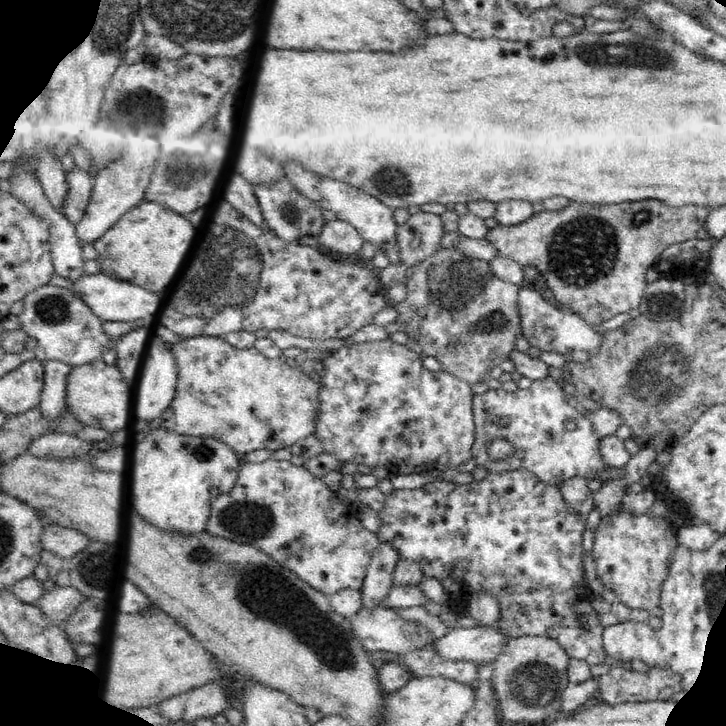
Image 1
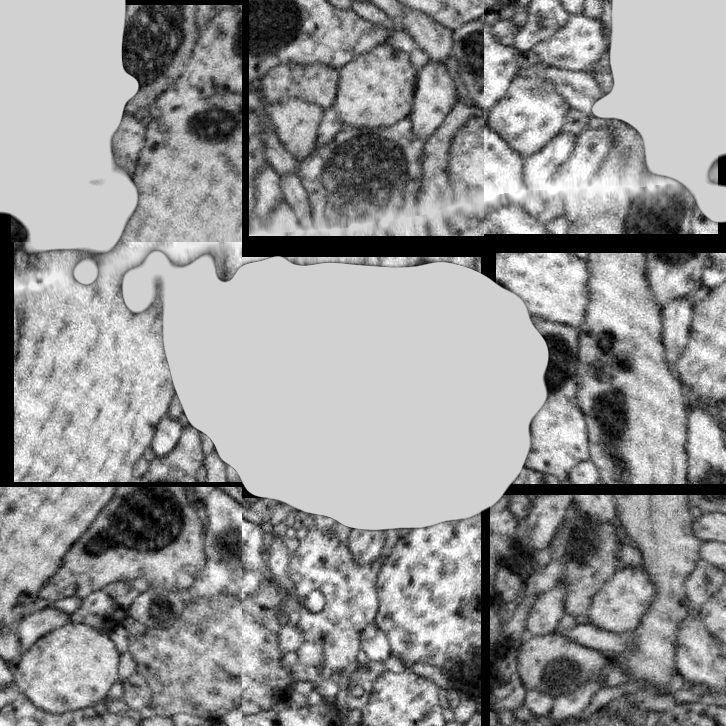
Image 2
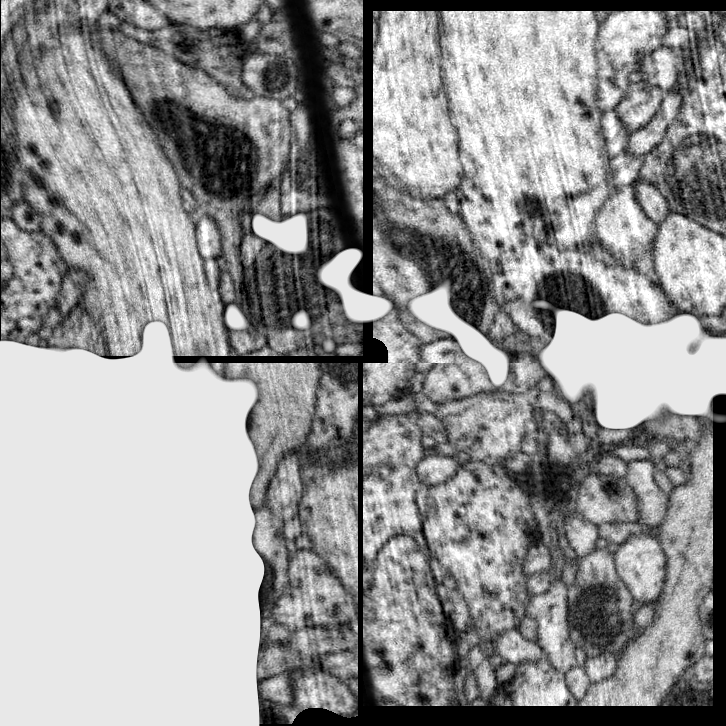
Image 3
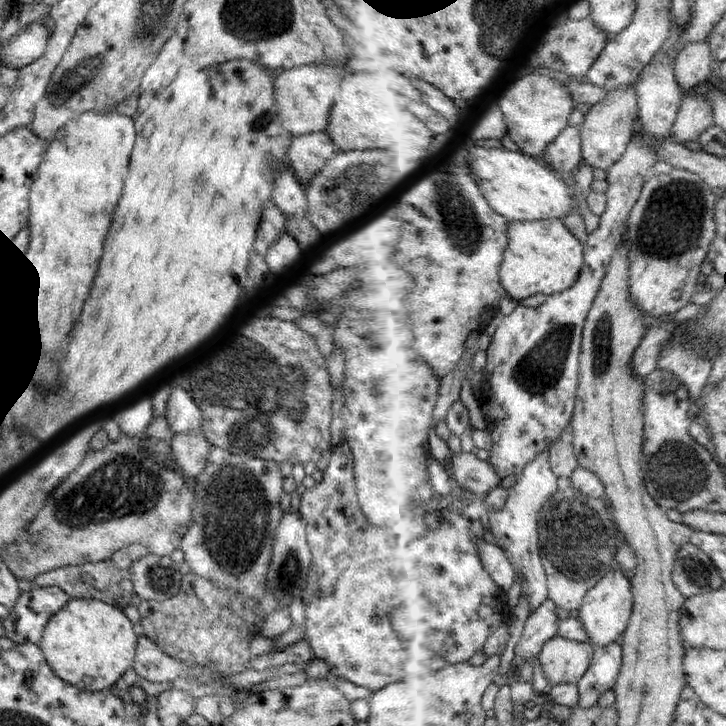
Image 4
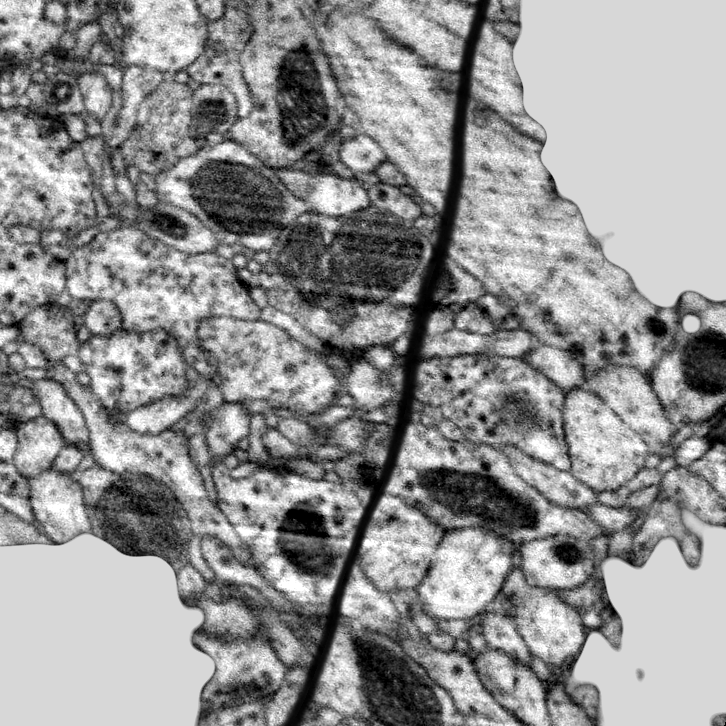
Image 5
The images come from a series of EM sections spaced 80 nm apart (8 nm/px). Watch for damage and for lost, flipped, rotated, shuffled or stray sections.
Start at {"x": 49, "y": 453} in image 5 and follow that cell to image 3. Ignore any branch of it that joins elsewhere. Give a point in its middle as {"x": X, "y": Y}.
{"x": 603, "y": 497}

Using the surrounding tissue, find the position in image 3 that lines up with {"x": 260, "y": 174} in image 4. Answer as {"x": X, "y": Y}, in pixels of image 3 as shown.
{"x": 604, "y": 165}

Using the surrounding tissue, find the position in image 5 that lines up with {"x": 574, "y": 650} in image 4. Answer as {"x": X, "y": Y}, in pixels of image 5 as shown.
{"x": 40, "y": 464}

